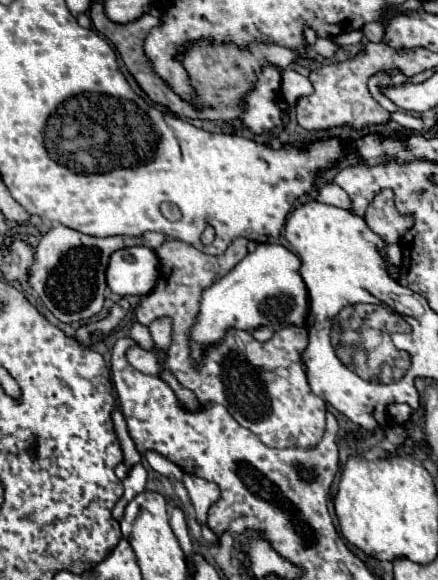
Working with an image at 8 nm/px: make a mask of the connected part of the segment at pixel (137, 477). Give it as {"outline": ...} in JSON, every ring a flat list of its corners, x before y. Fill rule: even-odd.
{"outline":[[136,464,136,466,128,472,128,476,122,480,122,484,124,484,124,494,122,494,122,498,118,500,118,504,116,504,114,510,112,510,114,518,122,518,126,504,128,504,136,494,140,494,140,492,146,488,146,470,144,470,144,466,142,466,142,464]]}

